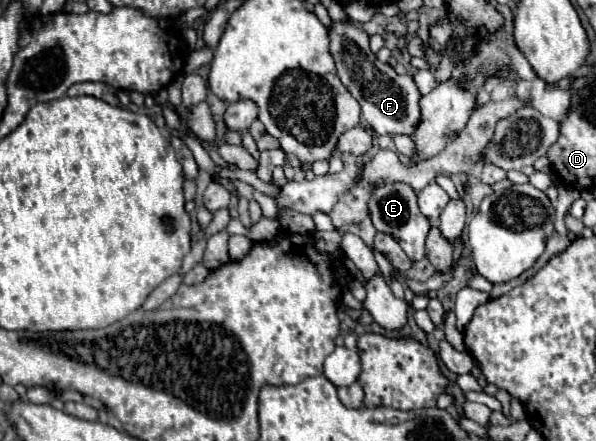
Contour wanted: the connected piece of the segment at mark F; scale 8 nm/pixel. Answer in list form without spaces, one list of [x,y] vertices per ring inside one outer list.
[[[333,21],[329,27],[329,49],[335,59],[337,75],[345,89],[359,101],[361,119],[377,135],[413,135],[419,125],[419,89],[409,75],[397,75],[387,63],[381,63],[369,49],[369,35],[351,21]]]

